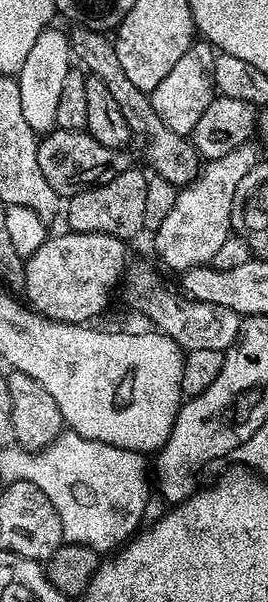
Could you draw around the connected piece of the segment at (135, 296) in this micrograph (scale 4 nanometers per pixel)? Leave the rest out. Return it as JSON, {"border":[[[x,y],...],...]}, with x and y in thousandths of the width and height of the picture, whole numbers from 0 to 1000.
{"border":[[[519,439],[485,447],[463,457],[451,467],[451,492],[459,485],[459,498],[504,518],[522,518],[549,532],[567,532],[575,543],[590,550],[608,551],[619,558],[638,558],[646,568],[660,568],[687,586],[720,581],[810,581],[836,586],[858,578],[866,568],[884,561],[892,553],[892,540],[899,528],[869,515],[840,515],[840,508],[795,508],[795,502],[750,502],[728,498],[713,492],[683,490],[679,483],[634,478],[631,473],[608,472],[608,465],[563,445]]]}

